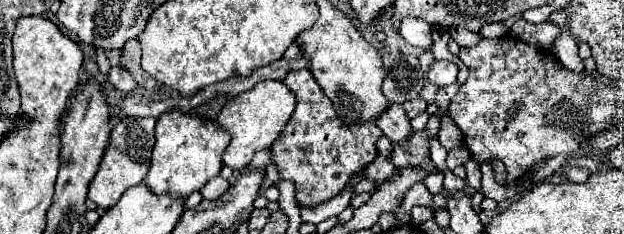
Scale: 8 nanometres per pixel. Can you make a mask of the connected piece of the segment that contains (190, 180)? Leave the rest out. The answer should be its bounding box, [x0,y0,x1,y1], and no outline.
[145,111,231,199]

